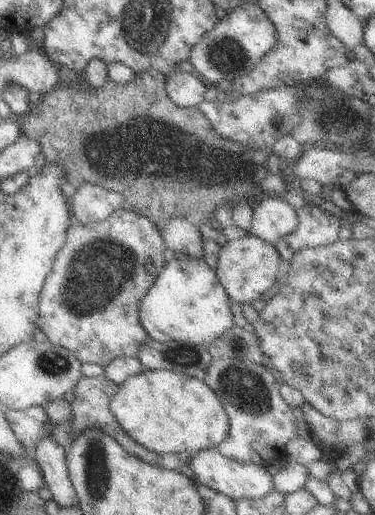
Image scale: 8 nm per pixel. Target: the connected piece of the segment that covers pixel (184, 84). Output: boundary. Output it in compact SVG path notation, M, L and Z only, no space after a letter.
M186 68L171 71L166 79L166 91L169 98L181 108L197 106L204 101L205 85L193 77Z

